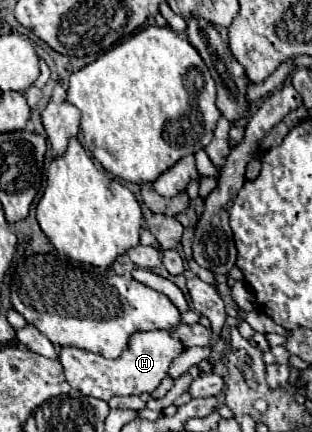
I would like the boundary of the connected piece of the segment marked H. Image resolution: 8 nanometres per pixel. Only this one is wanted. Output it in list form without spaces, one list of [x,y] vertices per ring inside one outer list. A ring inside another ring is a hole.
[[[145,331],[145,333],[135,333],[135,337],[131,337],[129,341],[129,347],[115,361],[89,353],[85,349],[75,349],[75,347],[61,347],[59,361],[73,389],[81,391],[83,395],[109,401],[115,395],[151,393],[153,389],[157,389],[161,379],[167,375],[171,361],[179,357],[181,353],[183,353],[183,345],[179,345],[179,341],[175,341],[175,337],[171,337],[169,333]]]

